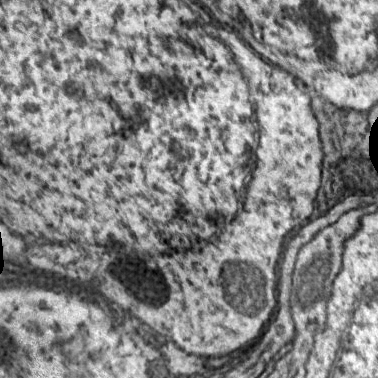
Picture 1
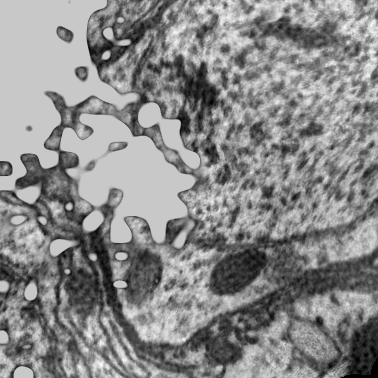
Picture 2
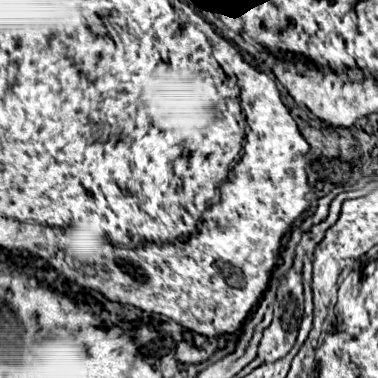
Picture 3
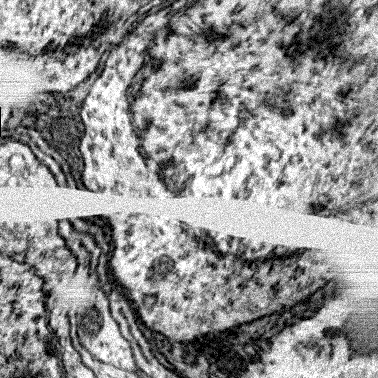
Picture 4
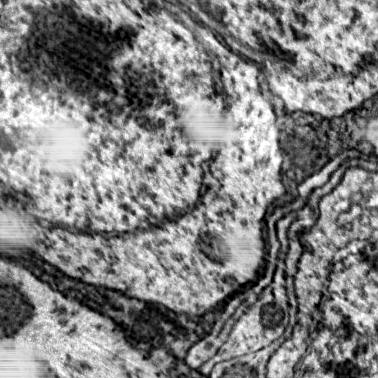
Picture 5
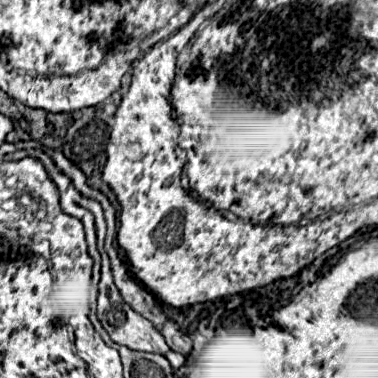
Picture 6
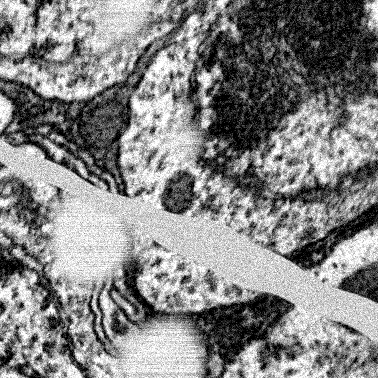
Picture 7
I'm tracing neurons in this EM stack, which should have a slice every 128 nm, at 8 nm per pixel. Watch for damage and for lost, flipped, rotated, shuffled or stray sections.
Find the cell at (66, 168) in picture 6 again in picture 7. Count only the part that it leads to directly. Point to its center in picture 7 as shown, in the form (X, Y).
(59, 154)

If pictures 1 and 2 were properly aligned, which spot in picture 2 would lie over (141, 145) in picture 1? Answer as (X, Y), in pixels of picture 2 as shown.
(234, 145)

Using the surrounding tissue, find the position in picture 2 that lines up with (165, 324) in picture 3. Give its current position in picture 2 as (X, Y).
(218, 318)

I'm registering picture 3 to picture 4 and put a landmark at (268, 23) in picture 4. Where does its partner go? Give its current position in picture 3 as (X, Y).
(120, 34)

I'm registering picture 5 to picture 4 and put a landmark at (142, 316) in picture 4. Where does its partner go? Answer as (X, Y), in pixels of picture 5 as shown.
(229, 307)

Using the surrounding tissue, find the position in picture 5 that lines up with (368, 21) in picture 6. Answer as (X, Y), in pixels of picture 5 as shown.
(9, 21)

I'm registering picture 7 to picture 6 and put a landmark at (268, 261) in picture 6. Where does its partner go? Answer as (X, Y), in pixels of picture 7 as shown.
(274, 245)

